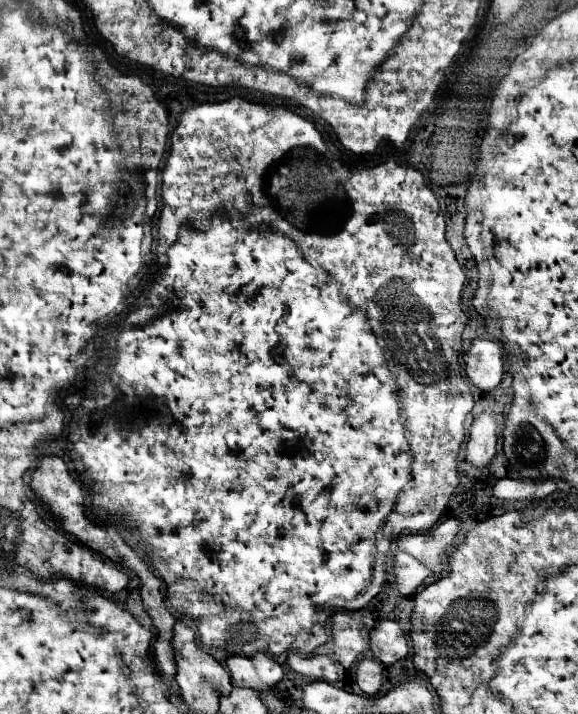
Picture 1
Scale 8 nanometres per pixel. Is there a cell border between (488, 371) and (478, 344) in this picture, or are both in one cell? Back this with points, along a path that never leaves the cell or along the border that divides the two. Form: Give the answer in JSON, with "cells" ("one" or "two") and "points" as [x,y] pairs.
{"cells":"one","points":[[486,356]]}

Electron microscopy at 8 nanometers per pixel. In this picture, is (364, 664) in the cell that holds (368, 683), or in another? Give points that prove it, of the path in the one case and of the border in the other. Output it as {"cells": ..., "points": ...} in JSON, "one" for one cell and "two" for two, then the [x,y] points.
{"cells":"one","points":[[363,675]]}

